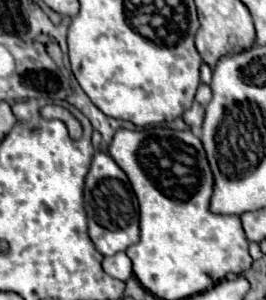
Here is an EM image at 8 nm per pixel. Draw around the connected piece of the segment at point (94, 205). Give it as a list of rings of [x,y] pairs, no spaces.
[[[96,151],[92,157],[92,167],[86,175],[86,185],[84,185],[84,203],[88,213],[90,239],[102,255],[114,255],[118,251],[126,251],[130,245],[134,245],[140,239],[138,203],[132,189],[128,195],[128,177],[116,165],[116,161],[104,151]]]

